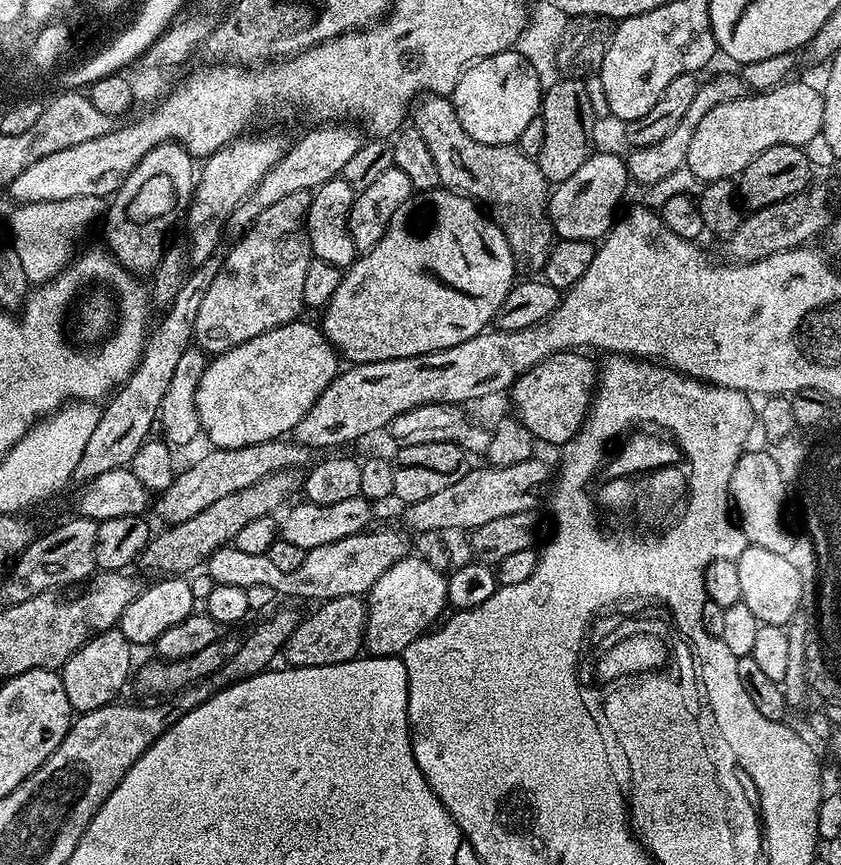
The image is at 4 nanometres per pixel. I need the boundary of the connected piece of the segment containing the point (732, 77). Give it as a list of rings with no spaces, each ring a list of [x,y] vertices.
[[[722,73],[706,80],[700,84],[698,94],[694,94],[694,102],[690,102],[686,115],[678,121],[678,126],[674,126],[674,130],[670,130],[670,134],[666,134],[666,138],[662,138],[662,142],[658,142],[652,148],[632,148],[630,154],[627,153],[628,174],[635,183],[637,180],[638,183],[644,184],[643,186],[651,186],[660,179],[666,178],[668,174],[685,167],[688,163],[690,138],[694,138],[694,130],[698,130],[698,122],[702,122],[702,118],[706,118],[706,114],[710,114],[714,106],[722,102],[734,102],[745,95],[744,82],[739,75]]]

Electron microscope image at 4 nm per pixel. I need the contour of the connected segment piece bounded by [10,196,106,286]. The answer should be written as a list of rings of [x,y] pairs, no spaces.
[[[99,196],[34,202],[13,207],[10,244],[16,249],[18,258],[22,258],[22,270],[26,270],[33,285],[39,286],[55,280],[68,267],[74,256],[72,239],[75,238],[76,231],[86,227],[96,215],[99,217],[105,208],[105,201]]]

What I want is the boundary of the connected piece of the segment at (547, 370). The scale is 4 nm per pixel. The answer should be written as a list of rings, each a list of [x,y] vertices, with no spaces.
[[[580,350],[556,352],[512,383],[510,404],[514,416],[537,441],[563,446],[579,434],[598,383],[597,365],[592,365],[584,356],[587,355]]]

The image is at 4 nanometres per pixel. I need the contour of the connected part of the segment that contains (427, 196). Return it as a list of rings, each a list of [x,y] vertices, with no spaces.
[[[443,186],[420,190],[413,195],[412,199],[402,206],[398,206],[394,218],[390,218],[380,241],[368,252],[357,255],[356,261],[349,268],[343,269],[338,282],[338,290],[334,290],[334,298],[330,298],[330,302],[322,309],[322,315],[324,315],[322,331],[324,337],[330,341],[332,347],[349,365],[414,358],[422,354],[446,350],[450,346],[458,346],[462,342],[474,338],[495,321],[496,311],[502,306],[506,294],[510,294],[512,285],[517,279],[516,271],[518,272],[518,266],[512,257],[506,234],[496,225],[496,221],[492,219],[491,215],[482,211],[481,205],[477,201],[470,196],[462,195],[461,192],[449,192]]]

